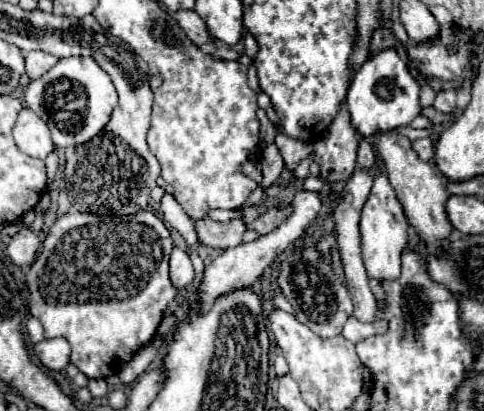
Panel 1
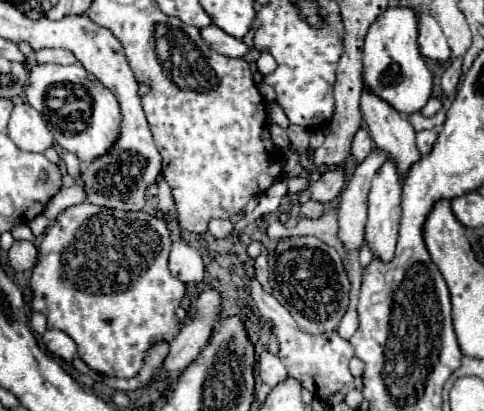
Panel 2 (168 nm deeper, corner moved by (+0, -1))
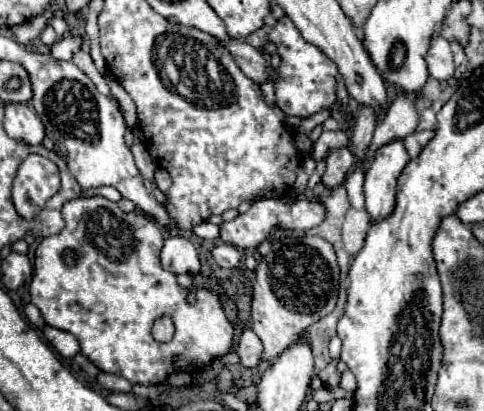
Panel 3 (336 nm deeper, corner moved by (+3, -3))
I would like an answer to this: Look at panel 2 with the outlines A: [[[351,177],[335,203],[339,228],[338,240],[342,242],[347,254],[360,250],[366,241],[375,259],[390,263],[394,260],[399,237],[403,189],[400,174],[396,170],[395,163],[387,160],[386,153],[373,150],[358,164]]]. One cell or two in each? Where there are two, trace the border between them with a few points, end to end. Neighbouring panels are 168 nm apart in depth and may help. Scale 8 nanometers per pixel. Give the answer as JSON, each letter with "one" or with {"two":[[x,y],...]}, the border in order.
{"A":{"two":[[387,160],[377,169],[370,182],[366,202],[366,220],[364,223],[365,240]]}}

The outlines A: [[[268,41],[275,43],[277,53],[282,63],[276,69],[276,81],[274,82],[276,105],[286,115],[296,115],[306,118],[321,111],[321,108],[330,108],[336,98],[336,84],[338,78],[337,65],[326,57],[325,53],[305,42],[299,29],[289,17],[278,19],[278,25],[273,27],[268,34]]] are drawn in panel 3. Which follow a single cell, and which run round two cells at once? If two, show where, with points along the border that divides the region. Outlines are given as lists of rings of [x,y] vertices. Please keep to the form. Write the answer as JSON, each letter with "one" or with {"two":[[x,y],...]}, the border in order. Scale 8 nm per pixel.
{"A":"one"}

